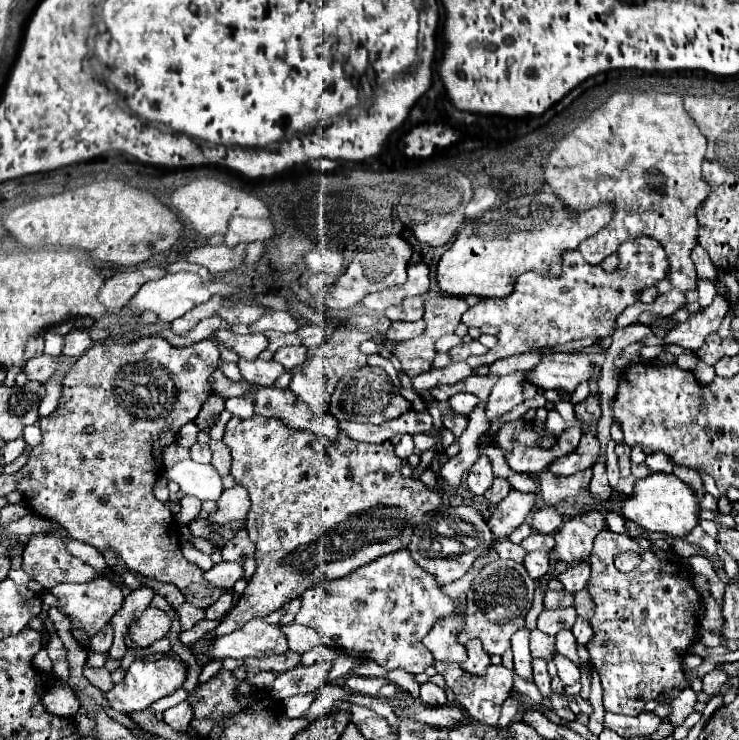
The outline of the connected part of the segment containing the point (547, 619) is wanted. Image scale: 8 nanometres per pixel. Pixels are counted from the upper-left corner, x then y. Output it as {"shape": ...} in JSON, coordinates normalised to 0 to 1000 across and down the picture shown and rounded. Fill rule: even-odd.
{"shape":[[[737,824],[729,830],[727,835],[727,849],[737,857],[746,857],[751,859],[756,851],[765,851],[765,849],[775,849],[775,843],[746,843],[746,830],[740,830]]]}

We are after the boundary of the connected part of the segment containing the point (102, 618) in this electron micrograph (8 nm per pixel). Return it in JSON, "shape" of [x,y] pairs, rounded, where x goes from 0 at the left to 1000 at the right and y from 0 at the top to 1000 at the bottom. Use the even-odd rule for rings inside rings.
{"shape":[[[134,778],[115,789],[80,789],[69,797],[69,803],[77,805],[80,811],[77,822],[85,822],[85,830],[96,838],[96,851],[99,849],[115,851],[118,859],[129,859],[142,843],[147,843],[147,838],[166,819],[169,811],[166,800],[156,789],[150,789],[150,784],[142,778]]]}

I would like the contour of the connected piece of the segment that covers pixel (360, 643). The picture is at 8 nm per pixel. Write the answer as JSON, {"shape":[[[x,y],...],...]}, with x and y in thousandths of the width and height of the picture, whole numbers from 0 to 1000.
{"shape":[[[540,743],[535,749],[524,749],[518,754],[510,754],[507,759],[499,759],[480,773],[456,781],[456,784],[434,784],[421,789],[407,803],[407,822],[399,832],[402,843],[426,849],[434,868],[445,876],[456,876],[464,881],[472,881],[480,889],[502,889],[521,905],[545,903],[556,911],[575,908],[578,900],[586,897],[583,881],[572,873],[572,859],[586,849],[591,838],[599,838],[616,824],[613,811],[597,797],[591,781],[586,776],[578,776],[570,770],[562,757],[556,754],[553,743]]]}

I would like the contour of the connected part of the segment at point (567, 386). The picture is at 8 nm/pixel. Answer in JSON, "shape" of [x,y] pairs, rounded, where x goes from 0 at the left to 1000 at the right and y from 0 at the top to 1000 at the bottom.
{"shape":[[[740,478],[729,495],[724,495],[713,516],[724,519],[735,527],[754,527],[762,524],[765,530],[775,530],[786,516],[811,514],[813,495],[819,489],[819,478]]]}

